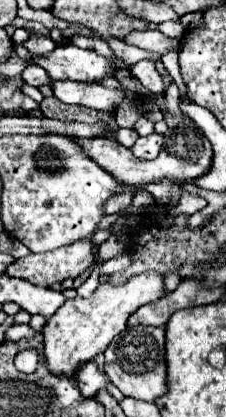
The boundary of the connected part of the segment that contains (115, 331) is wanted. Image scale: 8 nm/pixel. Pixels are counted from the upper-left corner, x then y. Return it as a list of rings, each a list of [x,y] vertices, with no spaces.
[[[149,273],[137,275],[135,279],[129,279],[125,285],[119,287],[111,283],[99,285],[89,299],[67,299],[67,303],[51,319],[47,319],[43,327],[43,357],[49,373],[75,377],[83,363],[103,353],[111,339],[127,329],[127,319],[135,309],[163,295],[163,277]]]

